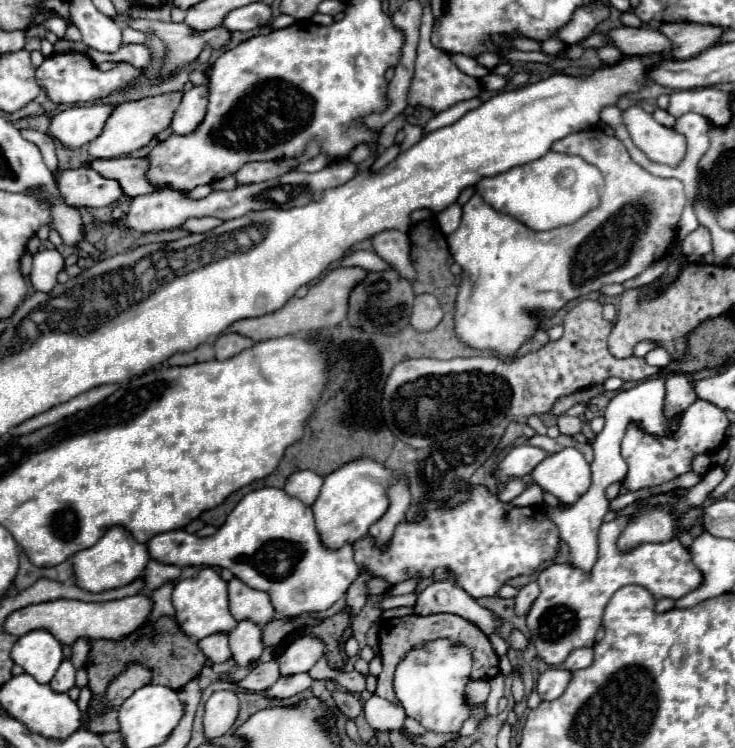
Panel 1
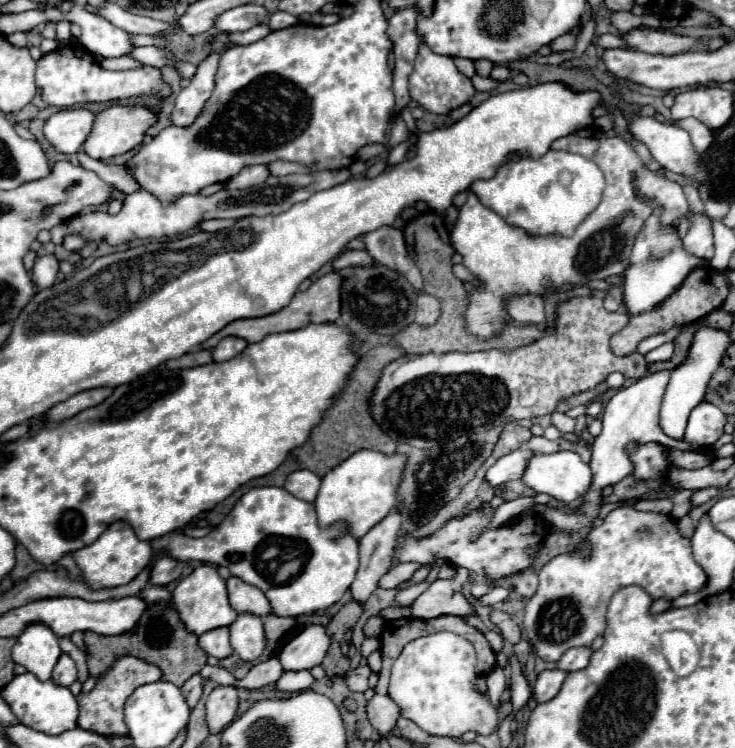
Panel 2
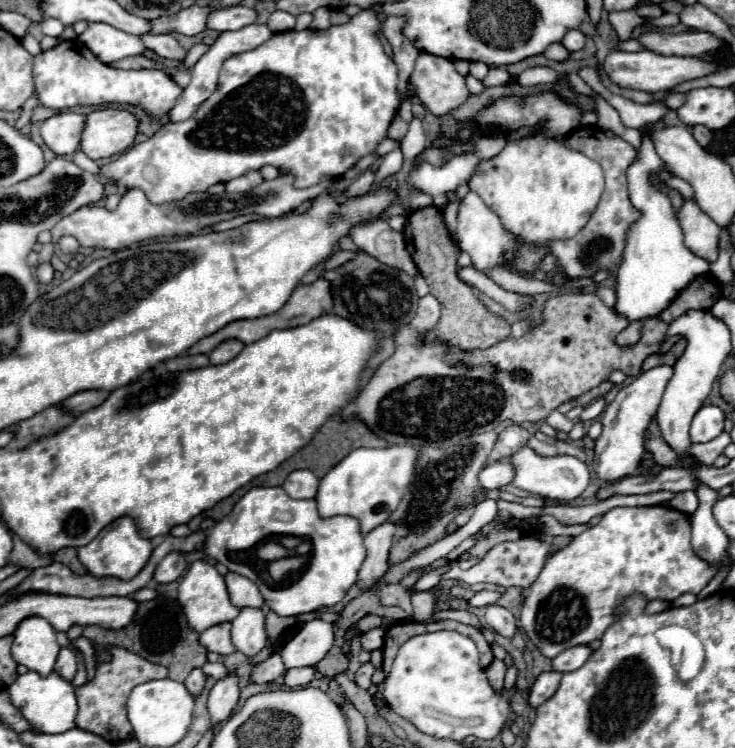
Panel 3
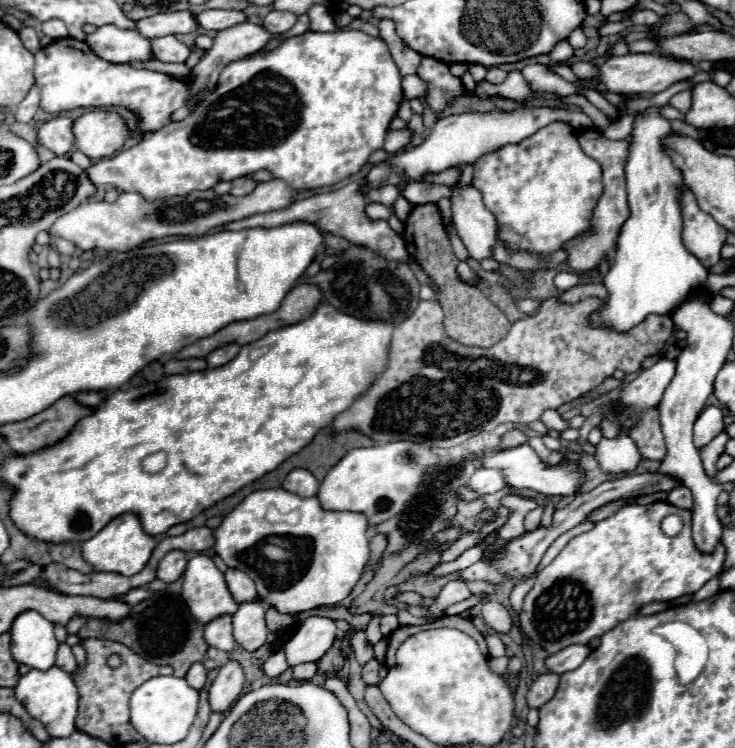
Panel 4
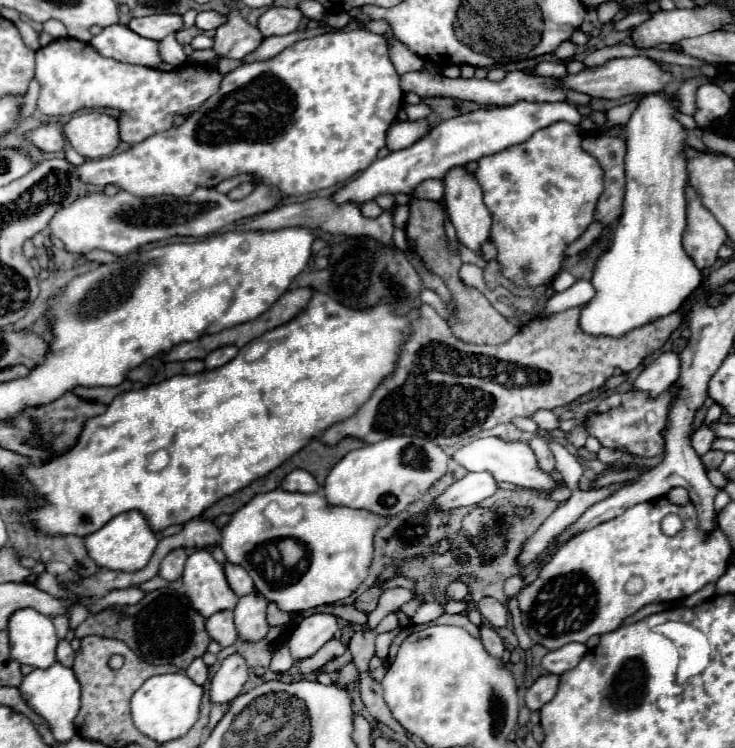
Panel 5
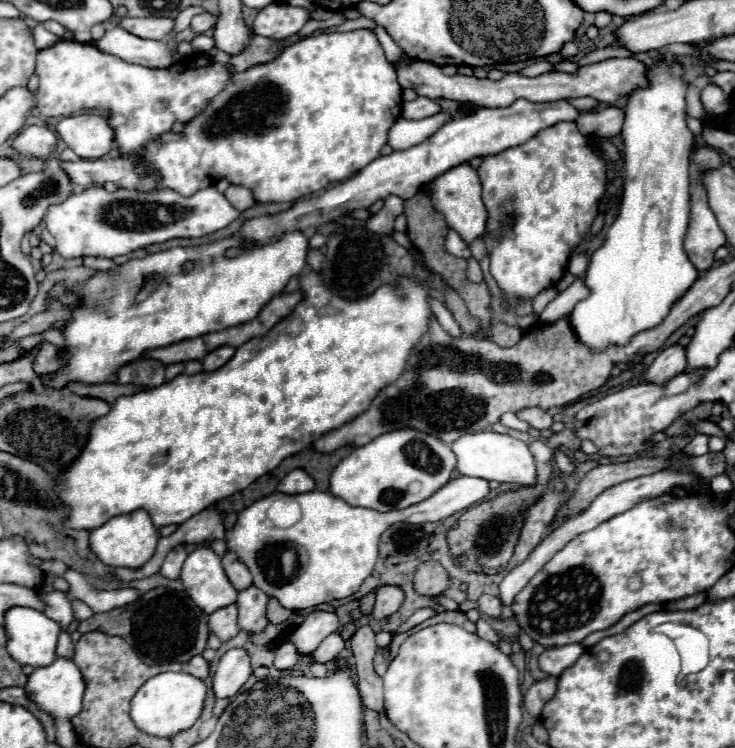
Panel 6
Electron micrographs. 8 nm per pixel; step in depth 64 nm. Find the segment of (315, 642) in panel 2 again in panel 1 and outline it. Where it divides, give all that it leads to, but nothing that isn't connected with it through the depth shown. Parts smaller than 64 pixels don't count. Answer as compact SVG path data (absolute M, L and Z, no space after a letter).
M318 636L296 638L280 656L280 674L292 676L298 672L308 672L324 656L324 642Z

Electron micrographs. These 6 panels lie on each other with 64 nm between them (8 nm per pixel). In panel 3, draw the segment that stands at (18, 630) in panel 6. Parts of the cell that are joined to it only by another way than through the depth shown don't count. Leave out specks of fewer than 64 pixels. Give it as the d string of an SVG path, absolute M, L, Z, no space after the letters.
M28 616L16 626L12 658L28 670L46 676L54 668L58 650L60 644L56 642L56 630L44 618Z

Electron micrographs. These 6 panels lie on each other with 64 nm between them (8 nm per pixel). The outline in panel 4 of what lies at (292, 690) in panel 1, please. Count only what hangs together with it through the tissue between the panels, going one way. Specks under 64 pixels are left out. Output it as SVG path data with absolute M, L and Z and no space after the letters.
M318 660L316 662L304 662L304 664L298 664L294 666L294 678L296 680L310 680L314 674L316 674L316 668L318 668Z

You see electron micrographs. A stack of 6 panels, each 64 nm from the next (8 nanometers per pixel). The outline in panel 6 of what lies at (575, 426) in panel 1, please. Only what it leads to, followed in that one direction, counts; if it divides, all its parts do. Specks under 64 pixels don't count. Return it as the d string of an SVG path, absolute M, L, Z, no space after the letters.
M524 408L524 410L518 410L516 412L516 416L520 418L520 420L524 420L524 422L528 422L532 428L536 428L536 430L544 430L544 428L550 428L552 426L552 416L546 412L546 410L542 410L542 408Z

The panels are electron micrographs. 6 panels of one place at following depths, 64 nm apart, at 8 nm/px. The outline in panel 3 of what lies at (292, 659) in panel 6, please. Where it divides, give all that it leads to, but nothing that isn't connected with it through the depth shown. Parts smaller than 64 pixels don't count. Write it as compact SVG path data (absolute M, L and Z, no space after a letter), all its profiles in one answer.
M272 654L268 660L260 662L254 666L254 672L252 672L252 680L254 682L274 682L278 676L282 676L286 672L286 666L280 658L280 654Z

